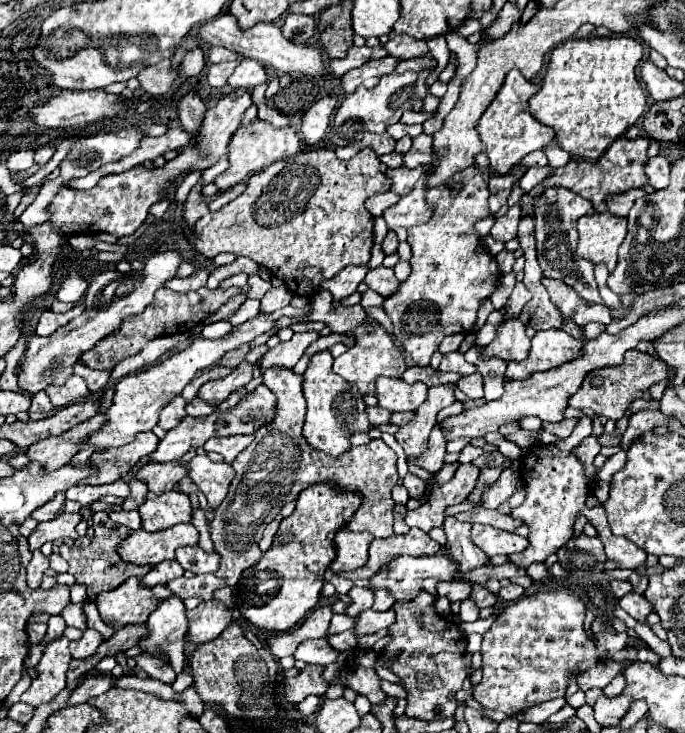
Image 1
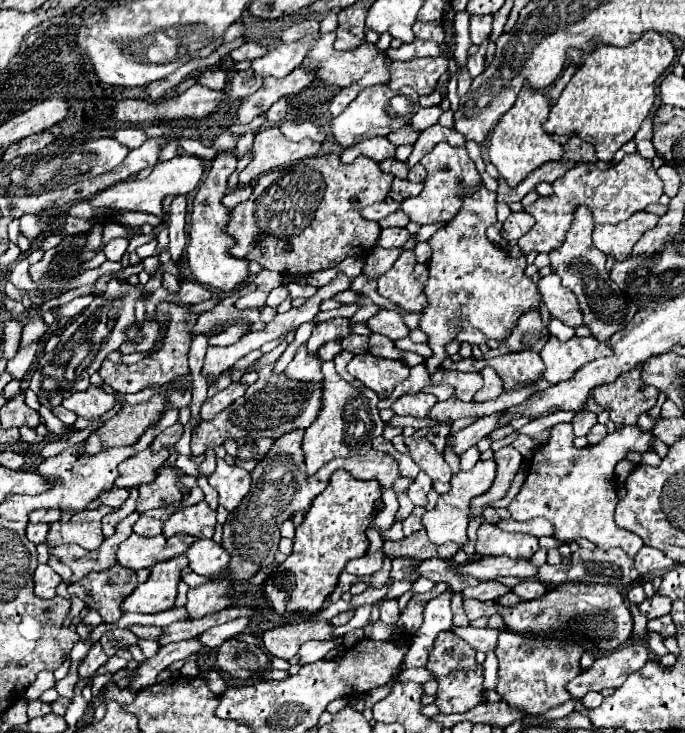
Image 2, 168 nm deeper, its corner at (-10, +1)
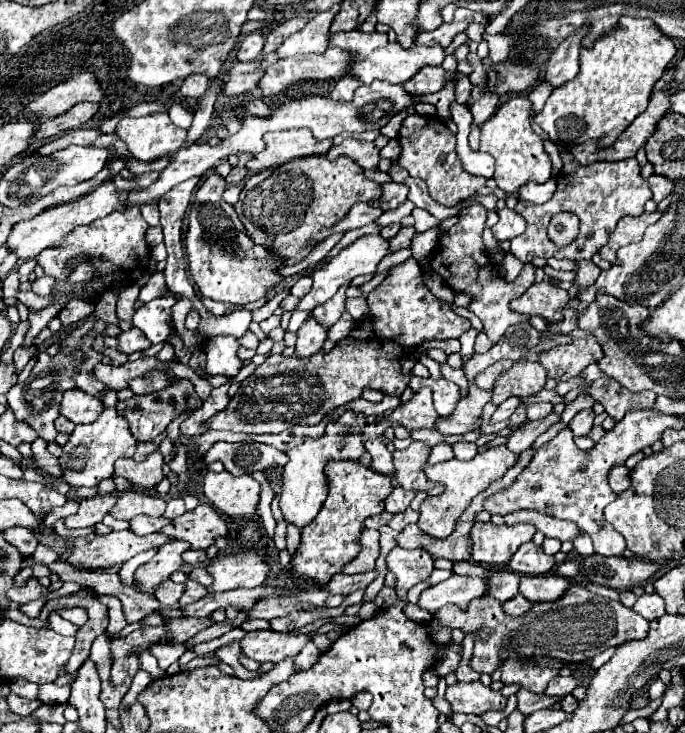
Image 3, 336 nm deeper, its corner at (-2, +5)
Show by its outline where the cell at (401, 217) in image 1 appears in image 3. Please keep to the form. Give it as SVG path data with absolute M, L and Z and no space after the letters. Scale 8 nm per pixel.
M420 114L408 116L400 128L398 142L402 148L400 164L410 174L426 174L428 192L442 206L454 206L456 202L476 194L486 184L484 176L474 176L464 170L456 154L456 136L438 116L420 116Z

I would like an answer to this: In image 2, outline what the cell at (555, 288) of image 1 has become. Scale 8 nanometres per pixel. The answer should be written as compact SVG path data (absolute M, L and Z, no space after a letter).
M554 274L542 276L538 282L538 292L552 318L558 318L572 328L578 328L582 324L578 300L568 288L562 286L560 276L554 276Z

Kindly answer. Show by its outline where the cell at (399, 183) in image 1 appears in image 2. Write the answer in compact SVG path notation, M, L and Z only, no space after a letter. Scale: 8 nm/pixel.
M396 178L394 184L392 184L392 190L390 190L388 198L386 198L386 202L402 202L402 200L406 200L410 196L418 196L420 192L422 192L422 184L420 182L412 184L408 180Z

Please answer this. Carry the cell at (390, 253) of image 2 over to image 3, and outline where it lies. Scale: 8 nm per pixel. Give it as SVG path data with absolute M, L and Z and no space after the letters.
M402 228L394 238L388 240L390 250L396 252L396 250L402 250L402 248L408 248L408 246L410 246L410 240L412 240L412 236L414 236L414 232L416 232L414 228Z

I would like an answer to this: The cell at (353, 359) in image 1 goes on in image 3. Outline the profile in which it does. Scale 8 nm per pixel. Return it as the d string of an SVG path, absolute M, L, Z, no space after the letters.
M408 258L402 264L396 264L390 268L388 276L382 280L378 288L374 288L368 294L368 306L370 306L370 316L358 324L358 328L352 328L348 338L338 342L332 352L318 352L316 356L308 360L300 360L296 356L284 358L282 354L272 354L268 356L244 382L240 382L242 396L236 394L226 410L218 412L216 416L208 418L204 426L208 430L230 430L230 432L246 432L246 434L266 434L266 432L282 432L294 424L318 424L330 410L352 402L360 398L360 392L364 388L374 388L374 390L384 390L386 394L400 396L404 388L408 386L410 376L404 376L400 372L400 356L412 348L422 344L424 340L438 338L438 340L448 340L448 338L460 338L462 332L470 328L468 318L458 316L450 304L438 300L422 282L422 270L414 258Z

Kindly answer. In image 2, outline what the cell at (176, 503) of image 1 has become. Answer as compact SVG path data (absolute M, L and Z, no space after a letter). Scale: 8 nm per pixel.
M200 502L196 506L188 506L176 514L170 516L168 522L164 522L164 536L170 538L174 534L190 534L196 538L212 538L214 536L214 528L216 528L216 510L212 510L206 502Z

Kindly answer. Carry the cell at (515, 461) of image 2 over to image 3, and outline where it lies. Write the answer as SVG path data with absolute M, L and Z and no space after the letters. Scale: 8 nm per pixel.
M548 414L546 418L528 422L528 424L522 426L520 430L510 432L510 436L508 436L508 440L506 440L506 448L508 448L510 452L514 452L514 454L520 454L520 452L528 450L528 448L534 444L534 440L536 440L548 426L556 424L558 420L560 420L560 416L556 416L556 414Z

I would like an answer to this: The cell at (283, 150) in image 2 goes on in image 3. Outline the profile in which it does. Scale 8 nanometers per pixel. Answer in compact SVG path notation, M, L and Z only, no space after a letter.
M286 130L286 132L268 132L264 134L266 148L252 156L246 164L250 174L262 172L272 166L280 166L304 156L326 154L332 146L332 140L316 140L308 130Z

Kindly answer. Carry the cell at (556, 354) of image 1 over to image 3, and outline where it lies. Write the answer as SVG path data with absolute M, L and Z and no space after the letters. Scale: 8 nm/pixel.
M574 330L570 332L570 336L570 344L560 344L538 354L540 364L548 370L548 376L554 380L570 380L574 376L580 376L580 372L588 364L600 360L602 356L600 344L594 336L588 336L588 332Z

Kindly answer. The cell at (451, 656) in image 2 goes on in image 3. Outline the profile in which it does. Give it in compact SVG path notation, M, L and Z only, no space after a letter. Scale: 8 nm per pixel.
M480 680L476 682L456 682L446 688L446 700L452 712L482 714L486 710L502 710L506 698L500 692L490 690Z

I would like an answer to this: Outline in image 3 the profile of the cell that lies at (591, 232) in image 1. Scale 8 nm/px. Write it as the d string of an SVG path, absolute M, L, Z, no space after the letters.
M644 212L640 216L624 216L624 220L620 220L620 224L616 224L616 230L610 234L608 244L604 244L598 254L600 258L614 262L616 260L616 250L620 246L626 246L630 242L638 242L644 236L644 230L654 224L660 218L660 212Z

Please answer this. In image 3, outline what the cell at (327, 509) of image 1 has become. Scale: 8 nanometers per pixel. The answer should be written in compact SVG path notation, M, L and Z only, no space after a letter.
M328 462L324 468L328 478L328 498L324 500L318 516L302 528L302 540L290 560L290 576L308 578L316 586L326 586L342 566L356 558L360 552L360 534L364 520L384 512L384 500L392 492L392 480L382 476L360 462Z

